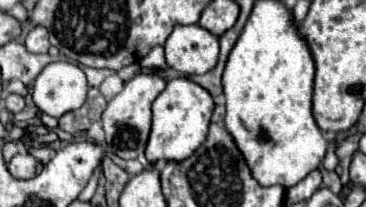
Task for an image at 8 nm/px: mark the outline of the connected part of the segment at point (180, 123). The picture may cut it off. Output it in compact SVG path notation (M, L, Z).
M175 78L167 82L167 88L153 102L153 126L147 142L145 156L149 164L157 162L183 162L189 158L207 138L207 128L213 112L211 94L187 78Z

